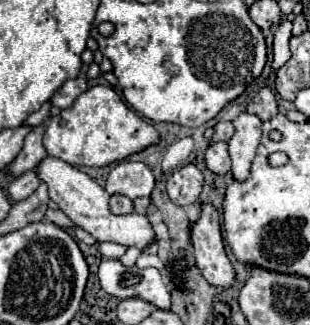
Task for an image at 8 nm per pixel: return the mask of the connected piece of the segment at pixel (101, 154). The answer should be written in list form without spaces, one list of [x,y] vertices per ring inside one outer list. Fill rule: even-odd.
[[[91,86],[73,102],[71,108],[49,118],[43,136],[47,154],[61,158],[71,166],[107,166],[157,142],[157,130],[137,112],[129,110],[111,86]]]

